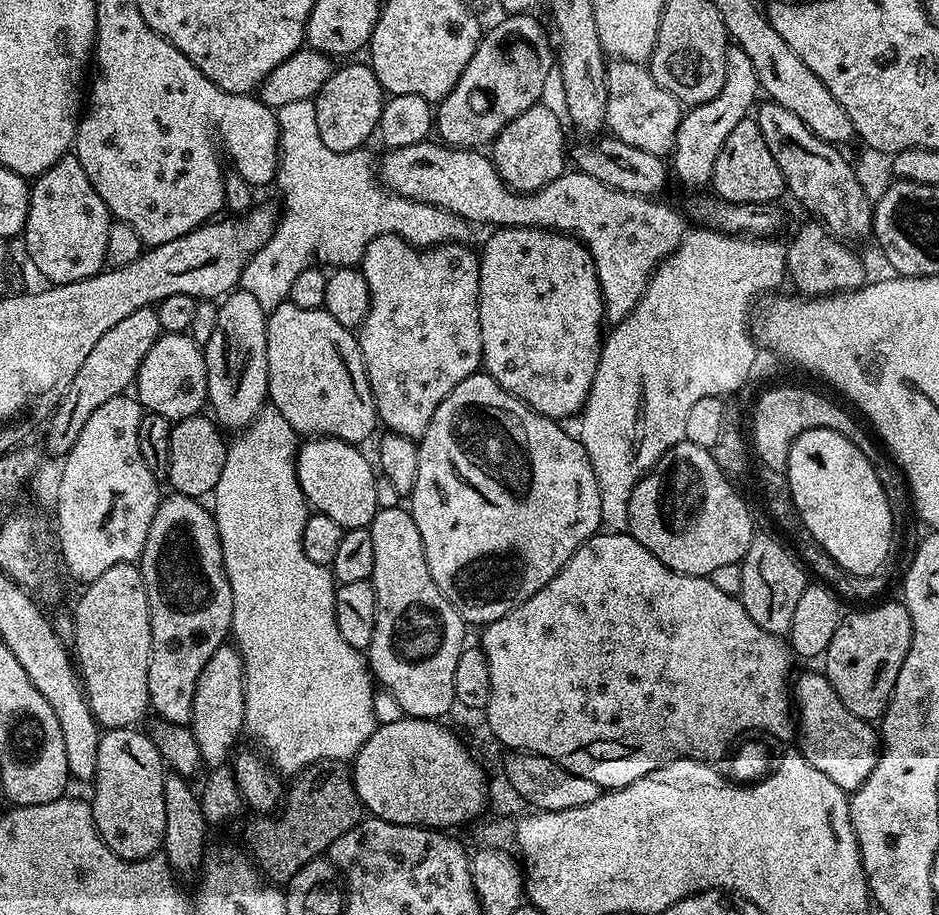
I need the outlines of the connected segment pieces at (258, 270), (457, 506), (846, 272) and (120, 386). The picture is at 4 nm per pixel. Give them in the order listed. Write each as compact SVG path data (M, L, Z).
M312 100L289 102L287 106L282 106L276 112L276 121L280 127L280 165L276 167L274 188L280 191L280 196L284 199L284 212L282 208L271 238L248 260L239 282L243 291L254 294L258 306L262 306L265 313L273 312L279 304L288 300L294 278L298 278L298 274L302 274L302 270L313 263L312 256L325 260L320 262L328 266L350 268L359 265L370 242L374 242L379 236L400 236L417 248L430 248L465 239L469 225L459 216L438 206L414 202L388 191L378 179L377 165L374 160L372 164L368 150L356 148L352 152L335 152L322 146L322 137L318 135L316 105Z
M477 370L473 376L458 382L450 394L434 410L434 418L430 418L430 426L426 426L426 434L418 441L418 478L414 478L414 490L410 497L410 511L418 526L418 534L422 534L422 550L426 550L426 566L430 566L430 578L442 590L442 594L460 611L469 625L493 624L498 618L511 612L522 602L529 600L538 590L542 590L566 566L568 559L587 542L591 536L601 531L602 498L598 494L598 478L594 478L594 466L590 466L590 458L580 445L579 439L564 429L563 423L544 416L527 404L512 396L508 391L483 370Z
M809 219L809 224L804 224L796 232L796 237L792 241L787 241L788 258L786 261L786 276L797 293L804 296L831 296L833 292L854 292L861 288L869 279L868 272L864 269L864 264L860 261L860 256L856 252L851 252L849 245L845 241L835 237L819 220Z
M155 307L134 310L118 322L118 326L110 326L102 338L98 338L94 350L86 362L82 362L82 370L74 374L74 382L70 382L70 390L60 397L60 404L52 411L46 421L49 432L44 436L44 444L48 452L57 458L63 458L78 442L78 434L82 426L86 426L86 418L102 406L102 402L110 402L110 398L123 396L136 383L136 375L142 366L142 360L146 354L150 354L150 346L161 336L160 323Z

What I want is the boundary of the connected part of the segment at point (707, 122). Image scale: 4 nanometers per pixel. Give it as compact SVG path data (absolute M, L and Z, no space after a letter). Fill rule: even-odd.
M729 47L726 54L726 82L722 82L722 90L718 90L718 94L710 98L710 102L689 107L680 117L676 147L670 153L670 168L675 179L677 176L684 184L707 185L712 179L714 162L718 158L718 150L722 150L722 142L730 138L730 130L734 130L738 122L749 119L757 103L756 96L760 95L758 74L754 74L754 66L750 58L746 58L746 50Z

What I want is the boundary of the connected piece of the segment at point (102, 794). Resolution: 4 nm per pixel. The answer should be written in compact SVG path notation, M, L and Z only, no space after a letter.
M135 727L110 728L101 735L98 742L98 766L94 787L96 793L90 796L92 817L96 832L102 842L115 856L123 860L144 860L153 855L163 845L166 830L166 798L164 797L164 777L166 765L158 754L151 735L144 736Z

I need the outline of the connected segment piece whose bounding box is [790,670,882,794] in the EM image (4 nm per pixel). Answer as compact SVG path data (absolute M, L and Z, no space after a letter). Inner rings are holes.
M823 671L804 672L797 680L795 677L790 692L794 697L794 716L798 721L798 751L810 766L822 770L822 774L826 774L826 778L830 778L830 782L843 792L851 794L859 790L862 782L870 778L870 770L874 770L876 757L880 754L882 745L877 729L842 706Z

